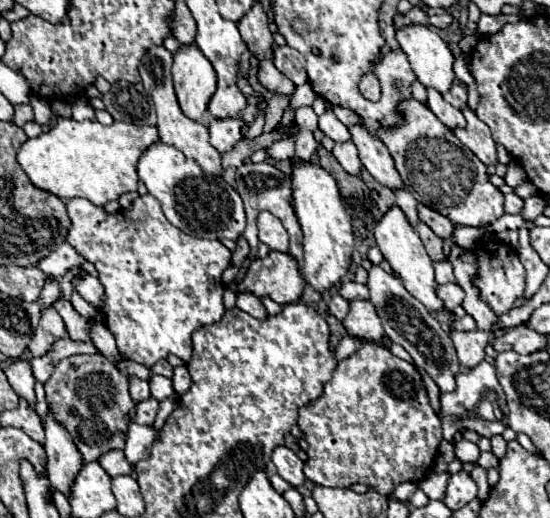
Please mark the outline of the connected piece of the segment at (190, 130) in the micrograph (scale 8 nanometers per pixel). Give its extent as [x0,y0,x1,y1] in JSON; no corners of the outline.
[139,47,223,175]

